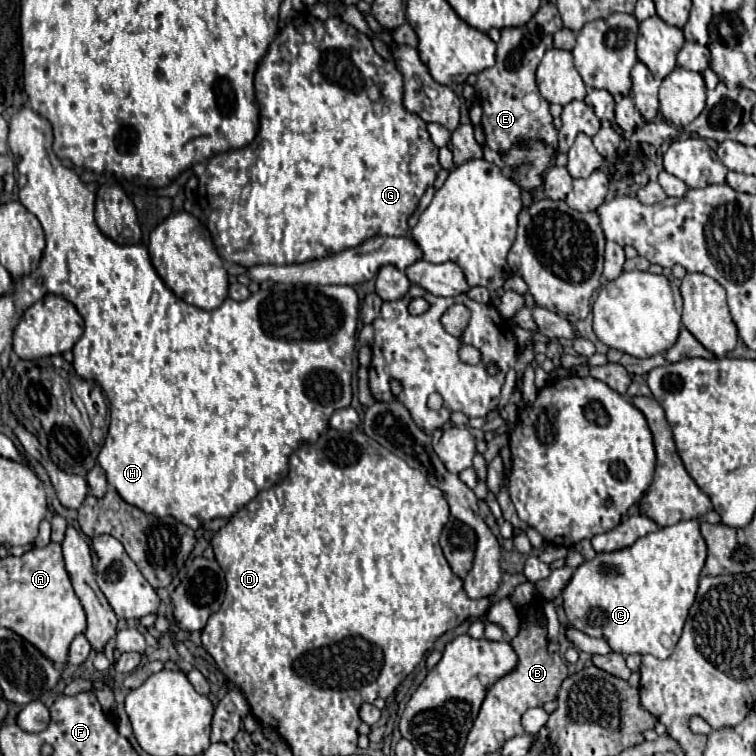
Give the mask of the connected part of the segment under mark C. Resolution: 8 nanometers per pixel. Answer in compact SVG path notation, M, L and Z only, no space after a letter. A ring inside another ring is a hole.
M697 519L679 521L677 525L663 527L657 533L649 533L641 537L633 547L613 553L597 553L591 561L585 561L575 569L569 585L563 589L565 615L575 629L587 633L589 637L603 637L615 653L649 653L657 659L667 659L683 633L687 613L695 601L705 559L707 545L703 541L703 535L699 533Z

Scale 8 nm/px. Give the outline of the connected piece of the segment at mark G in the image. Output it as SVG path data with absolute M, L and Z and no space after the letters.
M329 17L327 21L291 21L271 43L267 55L263 57L257 73L255 73L255 93L257 103L261 109L261 127L257 137L251 145L243 149L233 149L225 153L217 153L207 163L207 229L211 231L211 237L215 241L217 253L227 263L237 263L243 267L251 265L287 265L287 263L303 263L309 259L319 259L333 255L349 247L361 245L365 239L371 239L375 235L407 235L409 215L417 209L419 197L427 191L427 187L435 181L437 173L441 171L441 165L437 161L439 149L433 145L427 123L415 115L409 113L403 105L403 77L395 63L385 61L377 55L373 49L371 39L357 31L353 25L345 23L341 17Z

